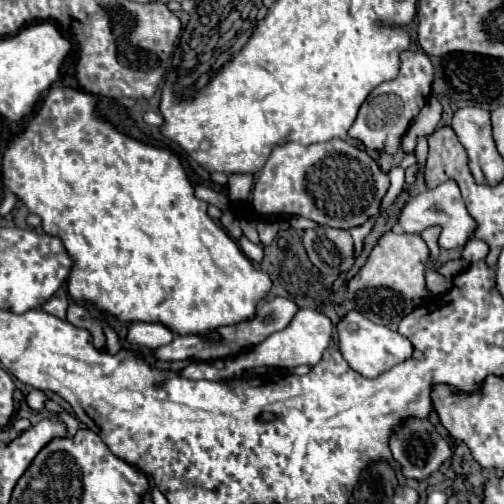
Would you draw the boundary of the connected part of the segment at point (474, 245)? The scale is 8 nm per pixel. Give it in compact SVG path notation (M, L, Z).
M469 241L465 247L463 247L463 259L467 263L473 263L473 261L479 261L479 259L485 259L489 253L489 245L485 241Z

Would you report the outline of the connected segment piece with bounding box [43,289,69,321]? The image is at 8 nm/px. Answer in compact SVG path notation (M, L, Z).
M59 289L59 291L57 291L57 295L55 295L53 299L49 299L49 301L43 305L43 309L45 309L47 313L55 315L57 319L65 321L67 305L69 305L69 303L67 303L67 291L65 291L65 289Z

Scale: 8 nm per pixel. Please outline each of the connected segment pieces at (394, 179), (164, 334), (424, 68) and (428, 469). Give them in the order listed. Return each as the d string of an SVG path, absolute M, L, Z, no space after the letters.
M393 167L389 171L389 177L391 177L391 187L389 187L387 195L385 195L385 201L381 203L381 211L385 211L395 201L395 197L401 193L403 183L405 183L405 169L403 167Z
M133 323L129 325L129 343L137 347L161 347L173 341L177 335L161 323Z
M403 51L399 75L391 81L377 85L359 109L355 123L349 129L349 137L357 137L367 149L383 149L385 153L395 153L401 139L415 119L415 115L425 107L433 83L433 65L423 51Z
M407 417L399 423L397 429L391 431L389 437L389 447L391 455L399 467L399 471L409 477L409 479L427 479L433 475L449 457L451 457L451 447L449 443L437 433L435 425L429 419L417 419L417 417Z

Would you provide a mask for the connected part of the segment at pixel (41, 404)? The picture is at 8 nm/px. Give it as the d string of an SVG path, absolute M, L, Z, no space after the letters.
M32 390L26 397L25 401L28 406L36 411L40 411L45 408L45 402L47 400L46 395L40 390Z

